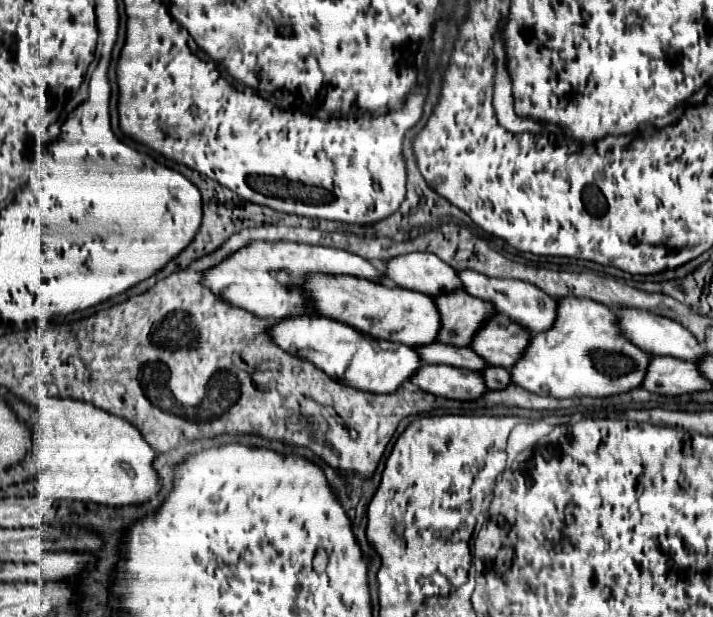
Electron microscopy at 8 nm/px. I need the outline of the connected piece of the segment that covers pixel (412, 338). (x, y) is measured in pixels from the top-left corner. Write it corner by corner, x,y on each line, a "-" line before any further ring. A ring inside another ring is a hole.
310,275
304,285
308,295
314,299
320,315
332,317
340,323
372,335
376,339
398,341
408,347
424,347
438,341
442,327
440,313
432,297
402,287
386,287
382,283
366,283
366,279
352,279
348,275

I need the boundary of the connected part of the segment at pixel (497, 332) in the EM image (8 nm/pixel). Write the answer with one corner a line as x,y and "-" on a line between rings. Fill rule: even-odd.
498,313
488,321
488,327
484,327
480,335
476,335
472,349
488,359
490,365
512,369
524,357
530,339
532,335
528,329
512,323
512,319

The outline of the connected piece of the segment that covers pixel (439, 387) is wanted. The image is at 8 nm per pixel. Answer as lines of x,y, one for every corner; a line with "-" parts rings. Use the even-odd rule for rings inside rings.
424,365
424,371
418,371
410,381
416,383
422,391
458,401
480,399
488,393
480,373
460,371
458,367
448,365

